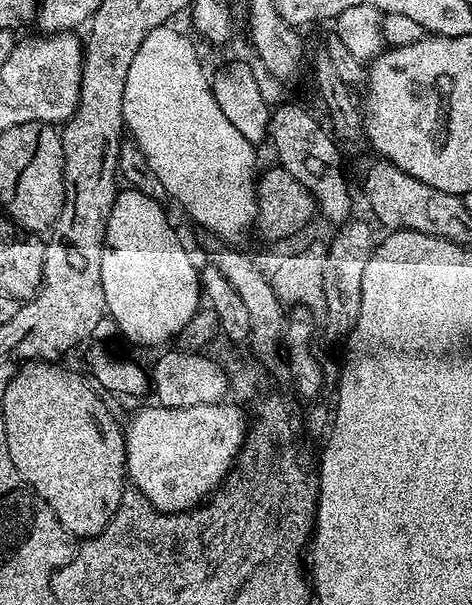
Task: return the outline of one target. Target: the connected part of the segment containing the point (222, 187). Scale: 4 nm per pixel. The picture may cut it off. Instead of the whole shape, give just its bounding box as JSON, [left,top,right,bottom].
[123,25,257,245]

